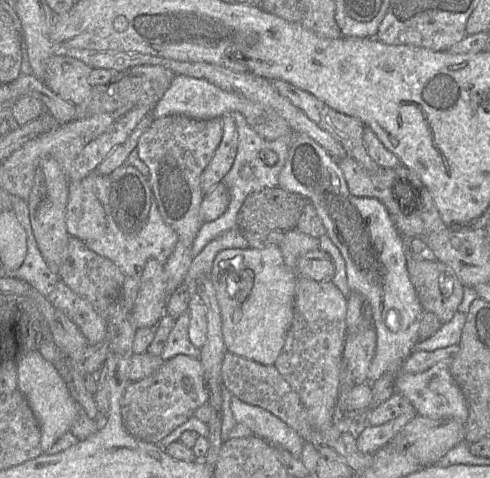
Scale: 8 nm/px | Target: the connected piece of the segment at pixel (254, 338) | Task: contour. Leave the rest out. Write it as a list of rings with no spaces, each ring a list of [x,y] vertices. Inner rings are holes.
[[[279,246],[222,250],[213,261],[211,280],[220,307],[226,350],[260,364],[274,365],[292,324],[296,295],[296,273],[286,265]]]

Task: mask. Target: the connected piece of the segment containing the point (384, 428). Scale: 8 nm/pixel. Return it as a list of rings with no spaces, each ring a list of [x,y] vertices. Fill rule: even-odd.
[[[415,409],[408,410],[399,417],[382,425],[362,426],[356,434],[357,448],[365,454],[375,454],[388,445],[399,430],[417,415]]]

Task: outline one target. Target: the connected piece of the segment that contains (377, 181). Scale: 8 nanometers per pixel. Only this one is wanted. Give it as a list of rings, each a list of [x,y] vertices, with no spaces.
[[[347,156],[338,161],[351,194],[379,200],[387,209],[396,229],[405,239],[425,237],[447,226],[442,221],[432,196],[418,175],[401,165],[369,171],[355,159]]]

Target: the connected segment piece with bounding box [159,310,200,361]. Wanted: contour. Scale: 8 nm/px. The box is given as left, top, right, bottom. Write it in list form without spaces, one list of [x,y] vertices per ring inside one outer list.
[[[186,310],[175,321],[165,346],[159,355],[164,361],[167,361],[180,354],[193,358],[199,357],[200,348],[195,347],[188,337],[189,322],[190,313],[188,310]]]

